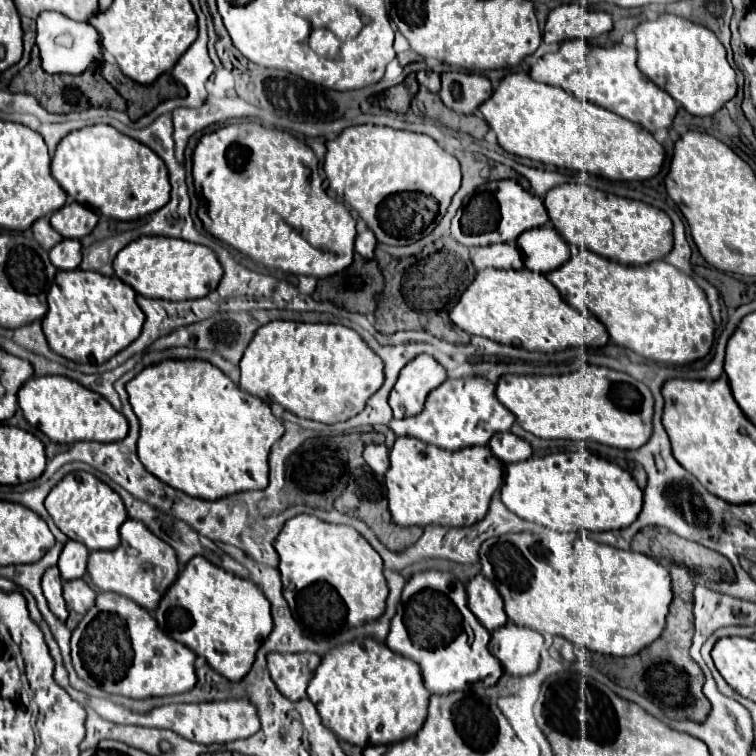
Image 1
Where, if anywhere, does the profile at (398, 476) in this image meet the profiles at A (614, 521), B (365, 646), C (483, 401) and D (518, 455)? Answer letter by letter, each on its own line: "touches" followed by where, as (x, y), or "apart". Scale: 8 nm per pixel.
A: touches (503, 478)
B: apart
C: touches (440, 447)
D: touches (494, 455)

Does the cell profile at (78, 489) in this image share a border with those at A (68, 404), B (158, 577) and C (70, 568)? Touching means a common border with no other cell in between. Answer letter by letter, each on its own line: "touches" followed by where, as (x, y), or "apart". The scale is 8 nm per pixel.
A: apart
B: touches (119, 532)
C: touches (80, 542)

